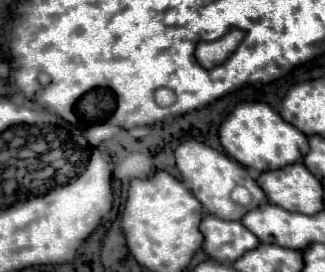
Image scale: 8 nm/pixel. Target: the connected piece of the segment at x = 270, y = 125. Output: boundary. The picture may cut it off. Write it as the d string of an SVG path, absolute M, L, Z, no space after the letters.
M254 101L244 103L228 115L228 119L222 123L220 131L220 143L226 149L226 153L236 159L240 165L256 169L260 173L270 169L280 169L290 163L298 163L308 153L308 137L286 123L280 113L266 103Z

